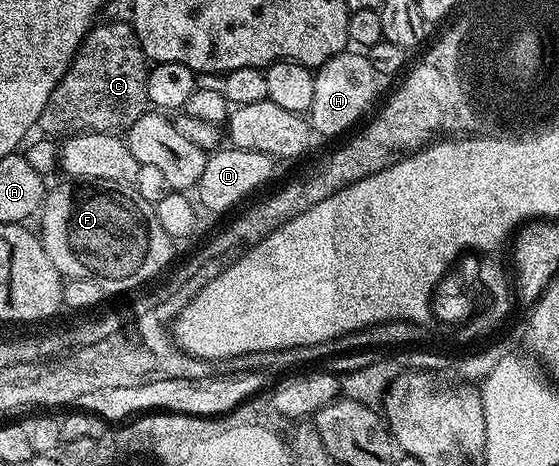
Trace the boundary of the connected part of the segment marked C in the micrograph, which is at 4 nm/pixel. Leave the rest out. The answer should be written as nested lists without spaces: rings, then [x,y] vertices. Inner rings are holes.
[[[97,22],[92,30],[84,36],[84,43],[72,59],[72,64],[66,69],[62,81],[50,93],[50,101],[46,101],[46,109],[42,109],[39,130],[45,136],[71,137],[88,134],[117,135],[126,133],[149,110],[146,81],[150,70],[149,60],[144,57],[144,50],[140,48],[138,37],[134,33],[131,22],[103,23]]]

